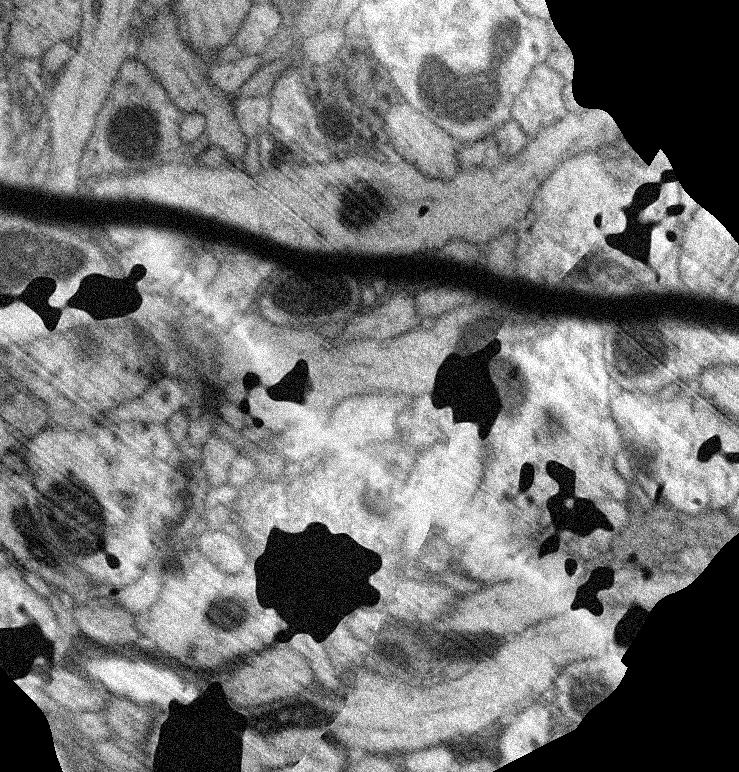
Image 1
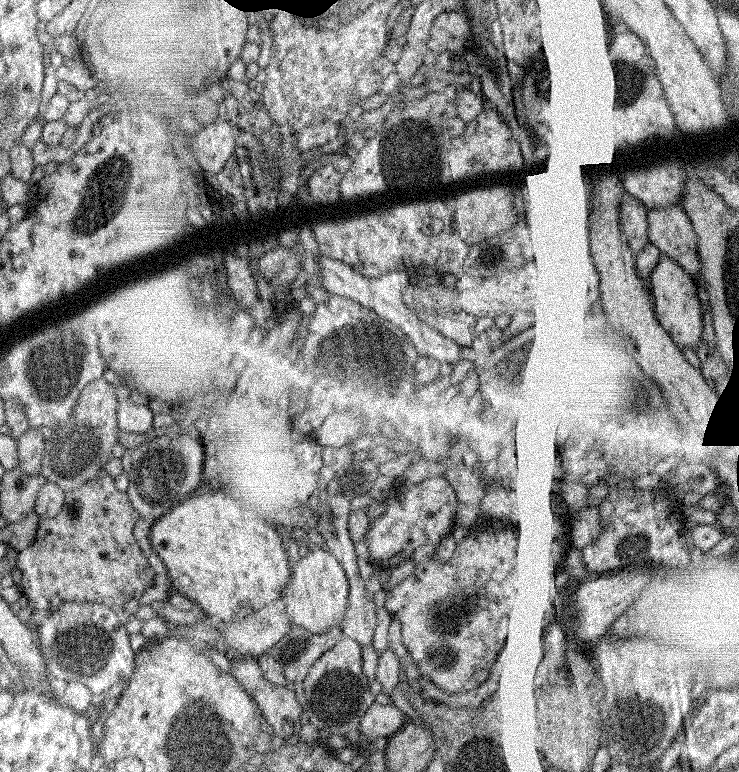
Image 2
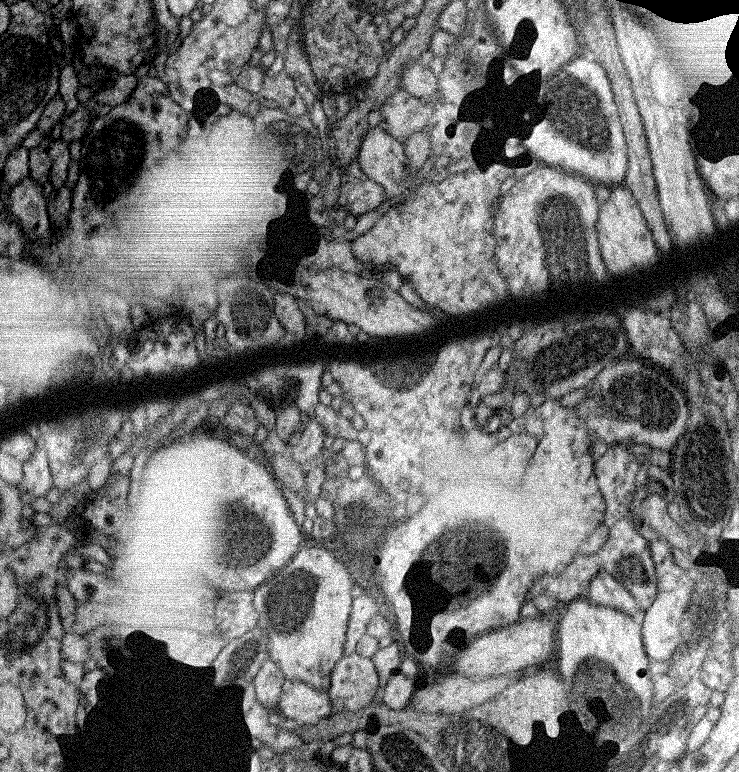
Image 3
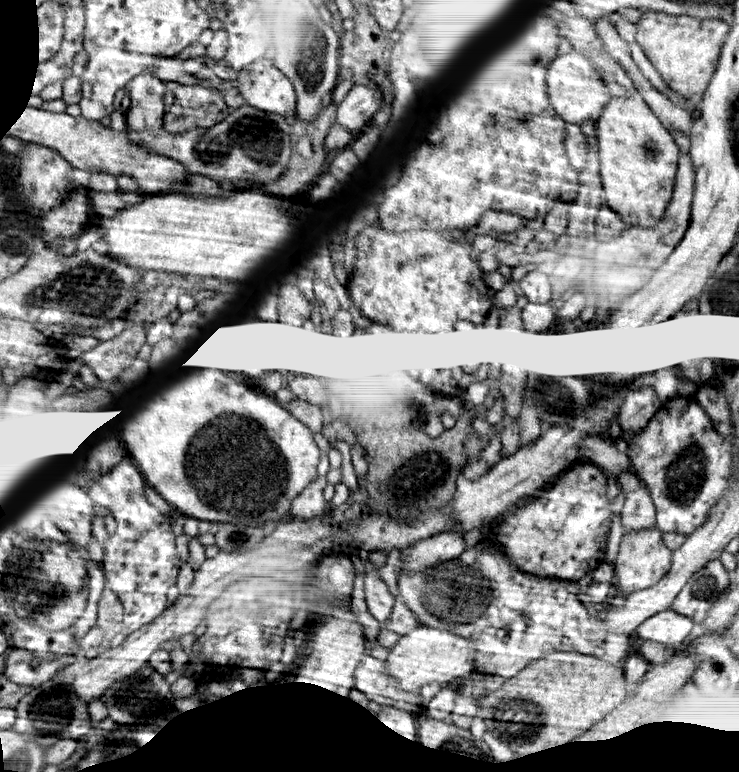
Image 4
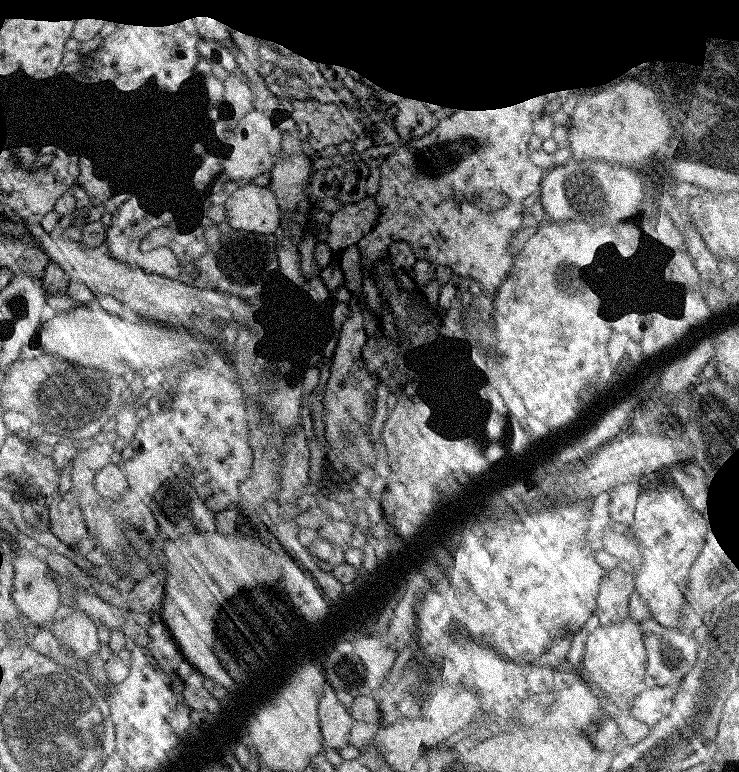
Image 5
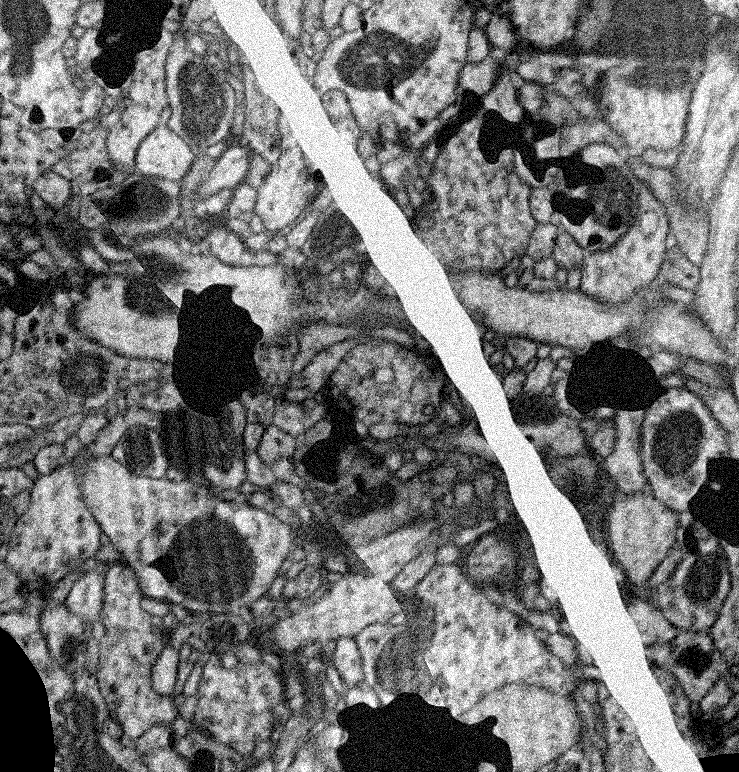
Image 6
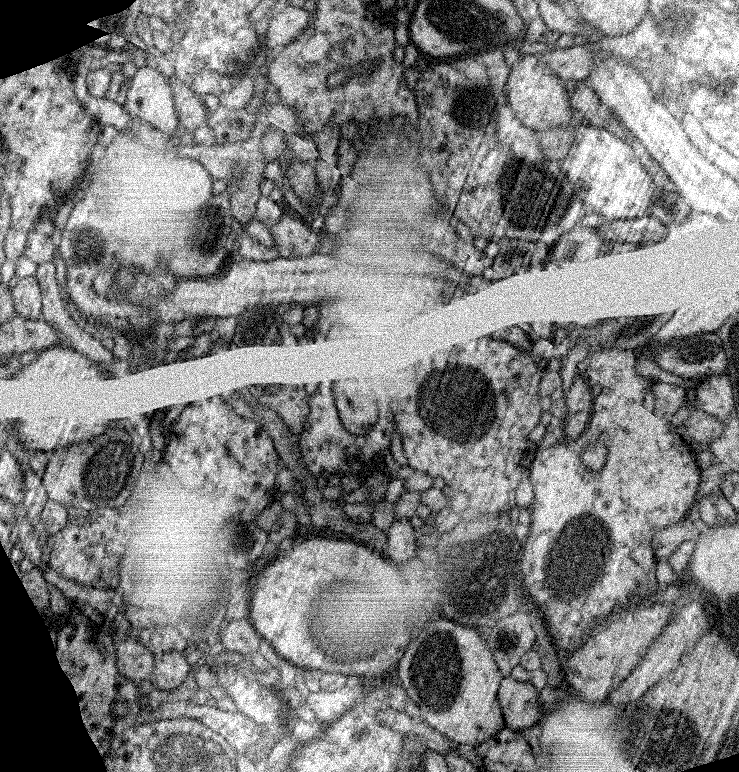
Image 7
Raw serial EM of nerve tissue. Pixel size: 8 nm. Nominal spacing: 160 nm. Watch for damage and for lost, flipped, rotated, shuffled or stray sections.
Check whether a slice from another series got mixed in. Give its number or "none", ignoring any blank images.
1

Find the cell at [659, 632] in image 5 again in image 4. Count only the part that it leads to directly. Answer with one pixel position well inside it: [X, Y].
[704, 589]

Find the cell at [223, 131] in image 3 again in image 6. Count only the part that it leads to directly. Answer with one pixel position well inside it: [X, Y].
[163, 155]

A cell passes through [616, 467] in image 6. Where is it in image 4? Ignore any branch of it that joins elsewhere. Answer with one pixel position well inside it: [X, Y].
[638, 515]

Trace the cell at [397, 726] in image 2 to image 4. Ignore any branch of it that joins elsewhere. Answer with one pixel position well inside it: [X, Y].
[381, 600]

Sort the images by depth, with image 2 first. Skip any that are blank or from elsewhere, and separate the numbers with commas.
2, 3, 7, 5, 4, 6

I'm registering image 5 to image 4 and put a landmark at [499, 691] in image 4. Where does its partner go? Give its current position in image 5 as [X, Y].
[460, 764]

